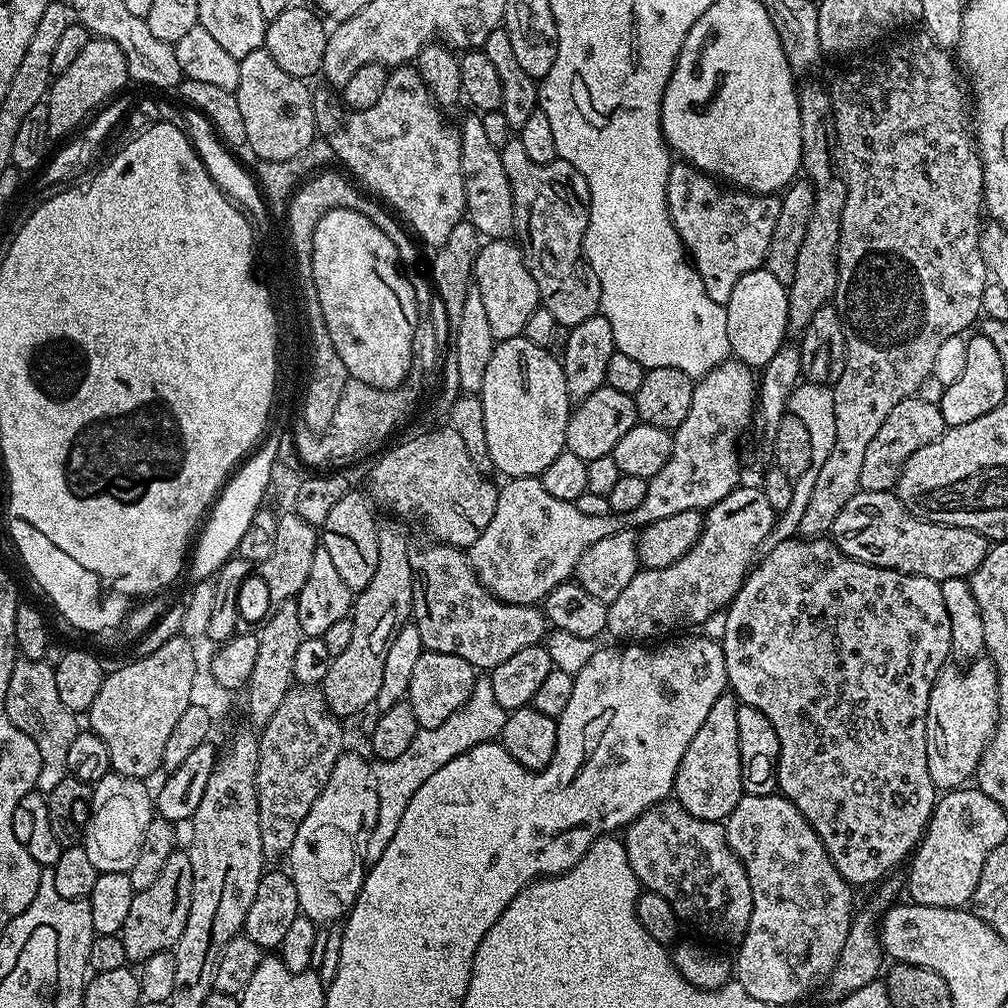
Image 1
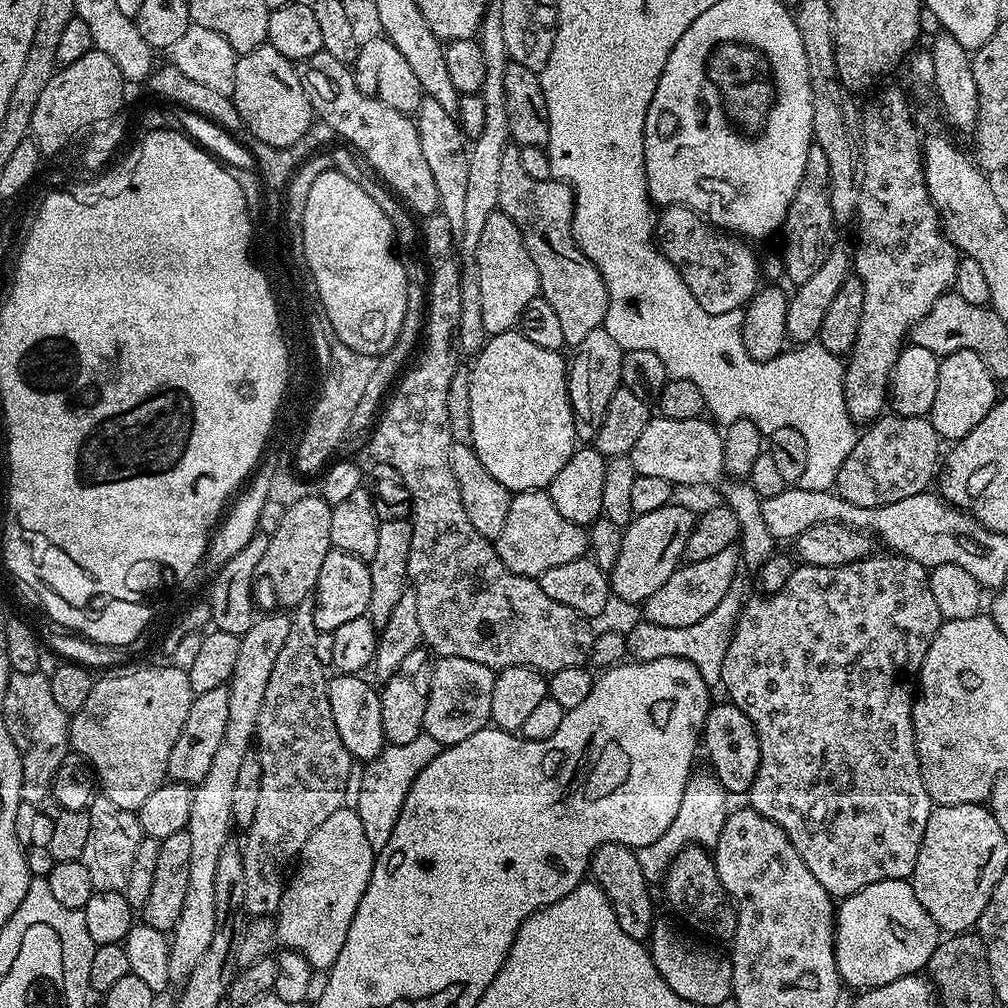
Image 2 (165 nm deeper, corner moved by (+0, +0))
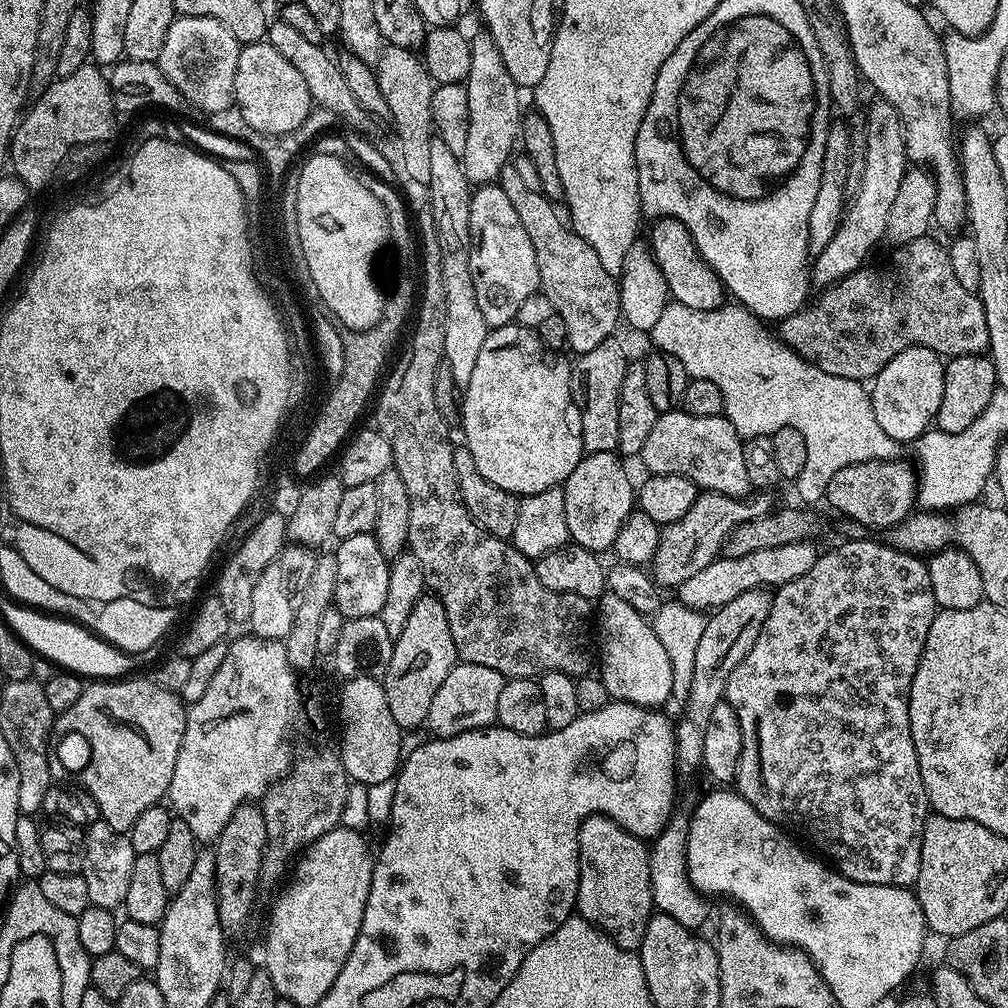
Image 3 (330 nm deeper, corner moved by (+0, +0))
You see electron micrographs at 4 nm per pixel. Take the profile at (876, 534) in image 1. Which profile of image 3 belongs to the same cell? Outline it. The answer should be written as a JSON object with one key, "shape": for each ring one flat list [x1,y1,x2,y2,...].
{"shape":[[812,542,791,544,790,546,774,546,774,550,754,550,754,554,742,554,742,558,721,558,710,562,706,570,698,570,691,578,686,578,678,589,680,600,692,612,701,614,726,606,726,602,746,594,746,590,767,588,775,590,786,582,794,582,794,578,802,578,810,566,814,566,818,555,817,545]]}

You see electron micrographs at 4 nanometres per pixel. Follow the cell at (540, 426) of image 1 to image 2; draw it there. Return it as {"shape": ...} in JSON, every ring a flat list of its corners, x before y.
{"shape":[[519,330,503,332,497,336,488,336,484,341,484,347,475,353,473,364,470,364,472,377,470,378,470,422,472,426,472,449,478,454,478,458,482,462,482,466,486,466,486,470,490,470,490,474,494,474,494,478,498,478,498,482,502,482,502,486,506,486,508,491,515,494,517,492,530,492,533,490,547,489,548,484,554,478,554,474,558,474,558,470,562,470,562,466,566,466,566,462,572,457,573,452,578,447,576,439,576,431,574,430,574,418,572,412,572,403,568,397,568,369,566,360,560,352,554,350,542,350,542,346,530,342,530,338,526,338]]}

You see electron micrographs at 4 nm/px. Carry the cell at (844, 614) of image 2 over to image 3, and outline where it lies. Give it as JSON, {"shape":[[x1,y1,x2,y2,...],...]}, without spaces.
{"shape":[[845,539,844,544,837,548,829,552,821,551,814,566,810,566,802,578,794,578,794,582,786,582,781,588,775,589,770,614,758,634,758,642,754,642,754,646,750,646,750,654,746,654,746,658,734,666,734,674,730,674,724,691,727,704,734,714,738,714,738,726,742,726,742,754,738,758,734,788,771,824,781,825,788,830,797,828,806,839,812,840,813,846,821,848,825,852,823,855,829,861,832,859,831,863,846,878,863,884,911,889,922,866,922,834,924,823,930,815,930,805,918,766,918,754,914,750,908,695,922,658,922,650,926,646,926,634,930,634,930,622,934,622,938,607,931,588,928,565,919,555,902,552,888,542,879,544,876,540,868,539]]}

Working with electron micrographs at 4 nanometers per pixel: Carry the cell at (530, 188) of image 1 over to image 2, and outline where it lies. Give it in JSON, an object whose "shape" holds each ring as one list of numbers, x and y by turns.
{"shape":[[508,143,502,150,502,182,498,189,499,211,507,214,518,226,534,266,538,266,540,295,550,302,562,325,562,338,569,349,575,350,590,334,603,325,608,313,608,287,602,274,586,258,572,233,574,193,560,180,530,178,522,167,520,148]]}

